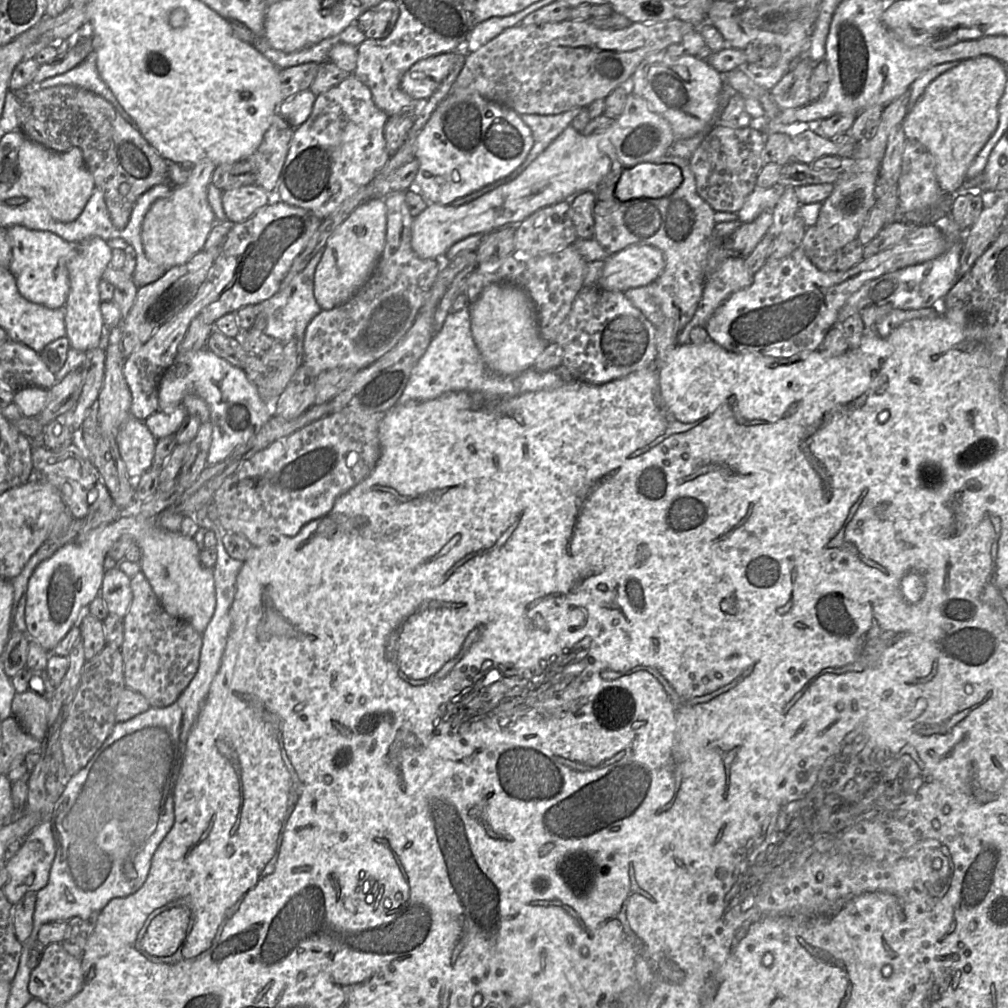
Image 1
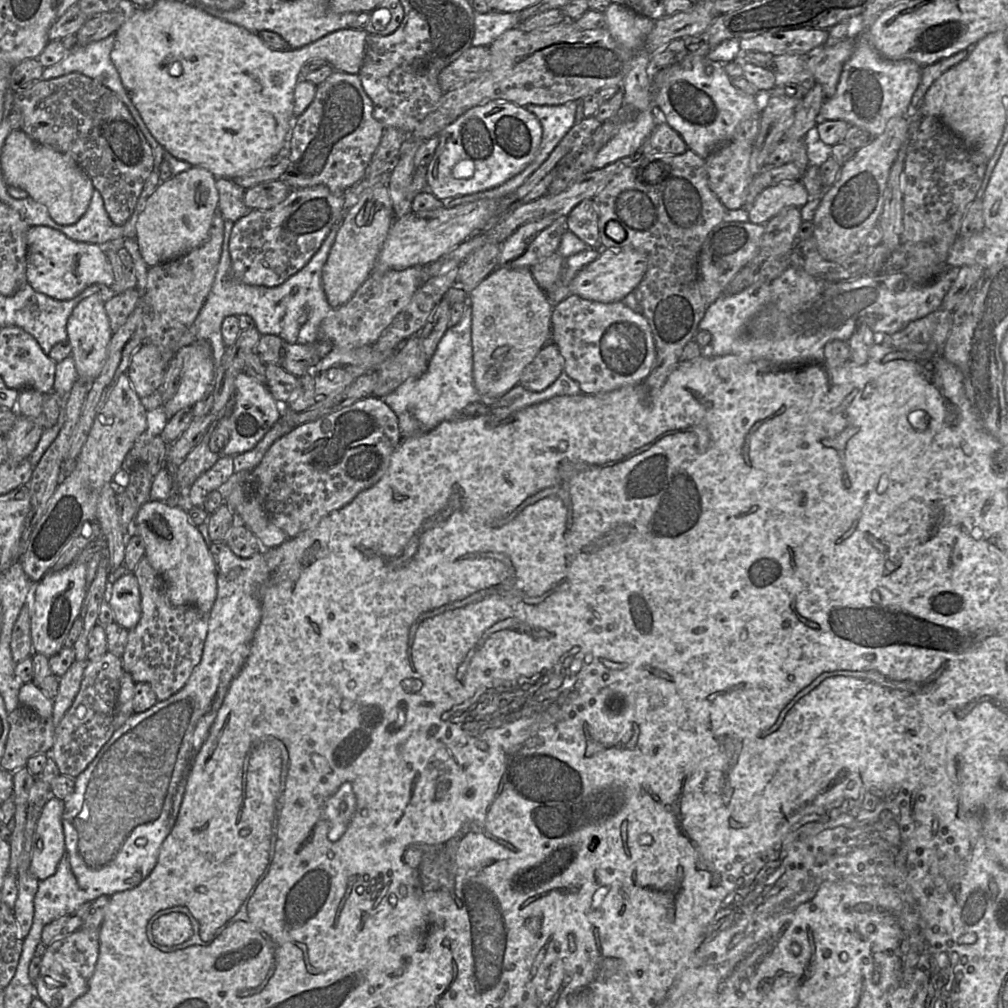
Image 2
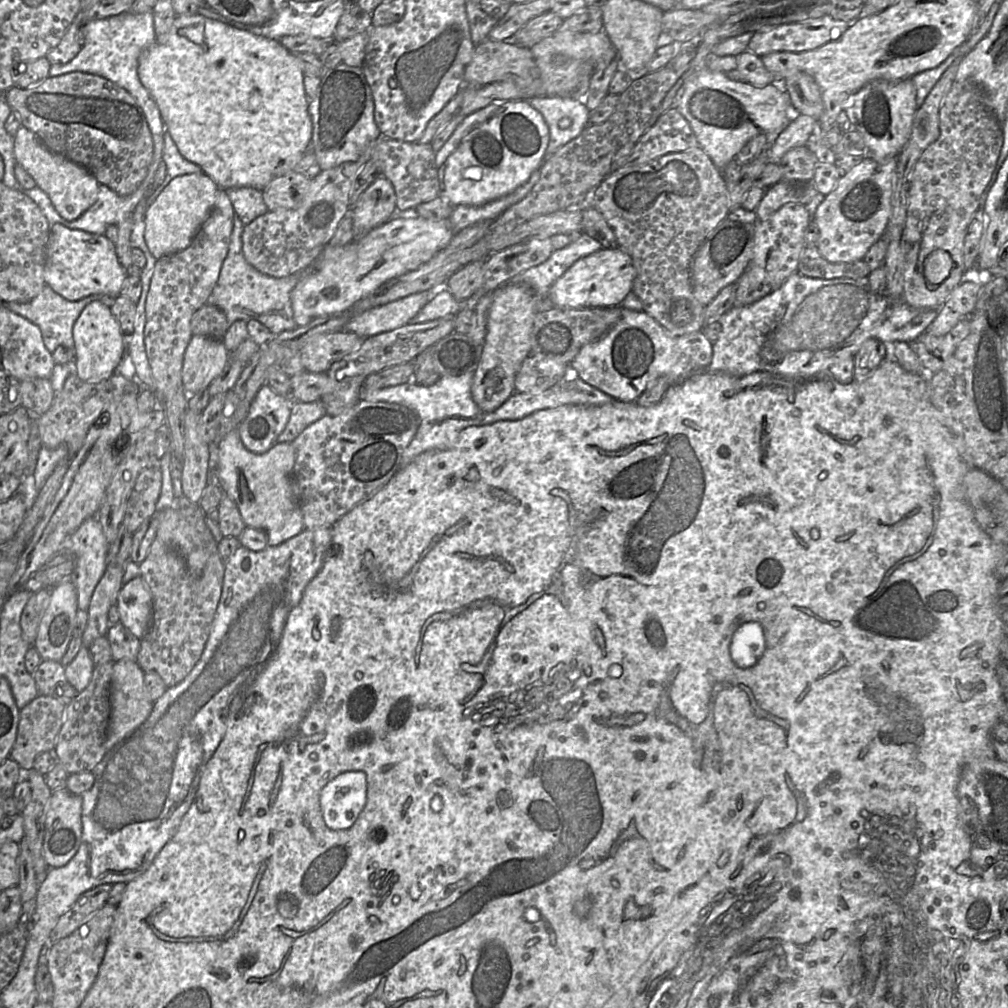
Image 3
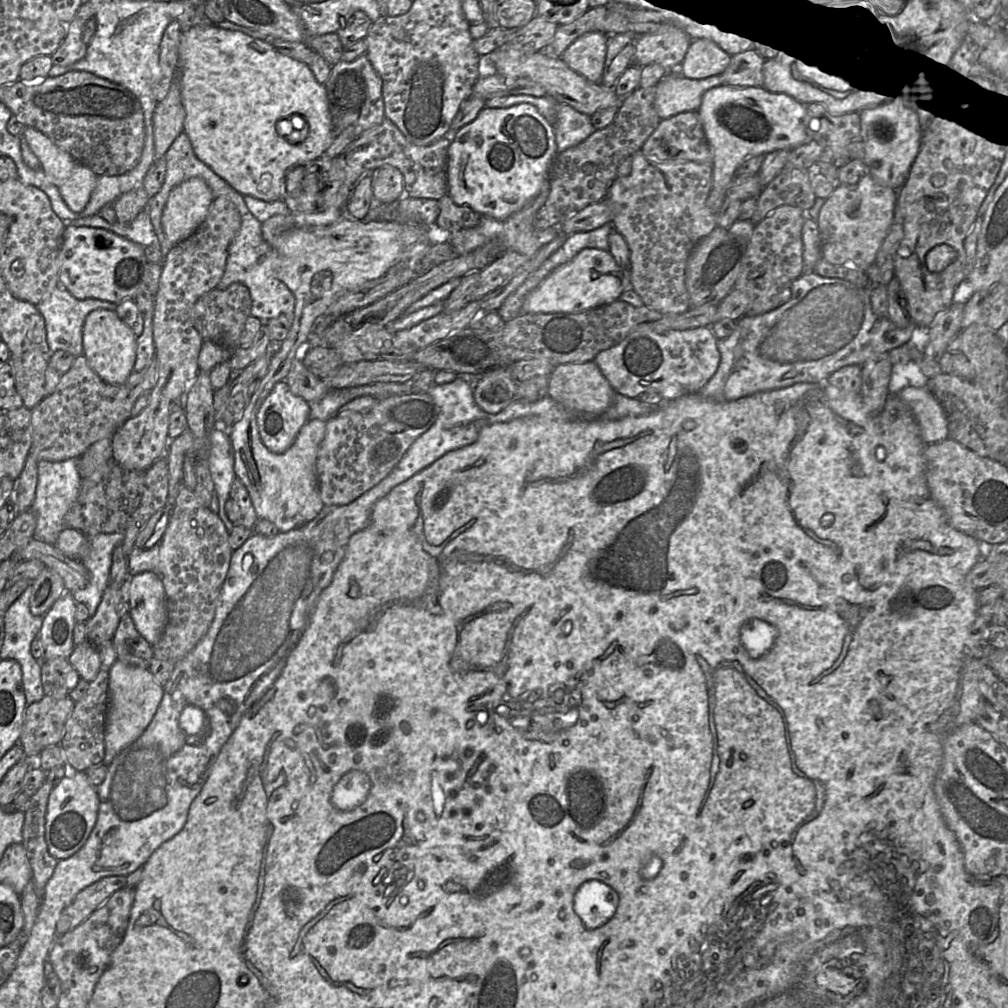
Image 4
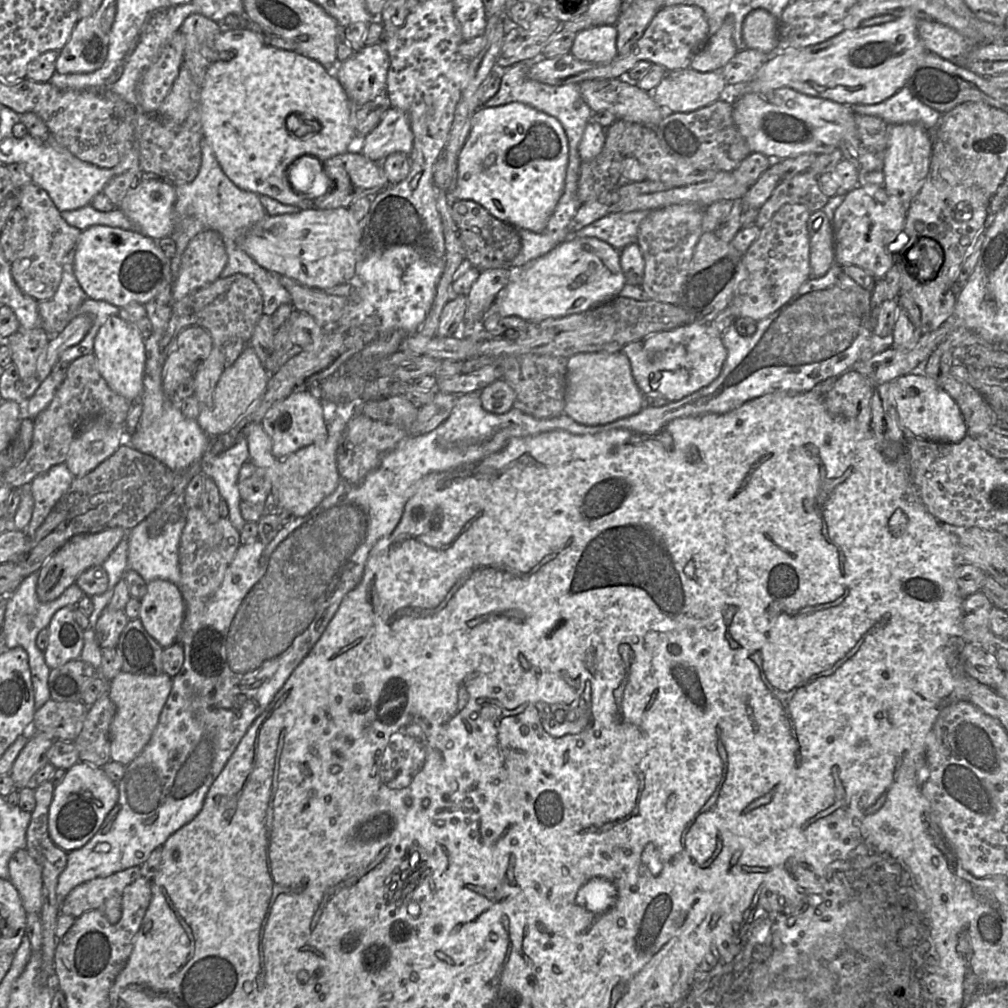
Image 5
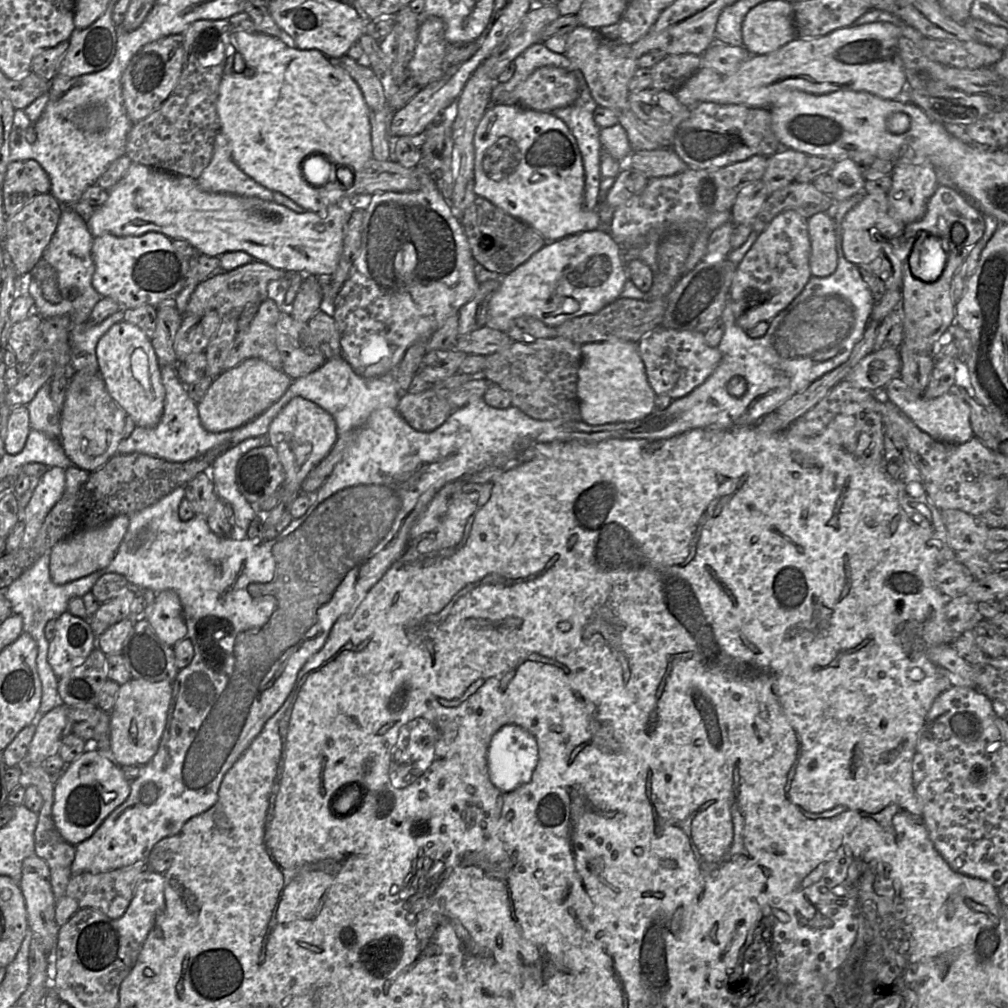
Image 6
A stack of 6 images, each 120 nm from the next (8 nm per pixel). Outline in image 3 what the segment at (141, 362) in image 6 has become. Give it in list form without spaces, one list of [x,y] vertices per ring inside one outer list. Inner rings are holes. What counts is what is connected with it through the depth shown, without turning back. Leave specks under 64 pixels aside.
[[[100,301],[89,303],[73,325],[74,361],[73,369],[77,376],[86,382],[100,382],[118,372],[126,353],[126,336],[107,307]]]

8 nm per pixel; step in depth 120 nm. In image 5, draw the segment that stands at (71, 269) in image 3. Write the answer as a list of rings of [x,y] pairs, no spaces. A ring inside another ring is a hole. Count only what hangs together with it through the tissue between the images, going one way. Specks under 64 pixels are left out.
[[[94,225],[81,231],[74,249],[74,275],[88,298],[106,301],[119,308],[130,303],[145,304],[163,288],[172,284],[171,258],[158,247],[156,240],[138,230]]]

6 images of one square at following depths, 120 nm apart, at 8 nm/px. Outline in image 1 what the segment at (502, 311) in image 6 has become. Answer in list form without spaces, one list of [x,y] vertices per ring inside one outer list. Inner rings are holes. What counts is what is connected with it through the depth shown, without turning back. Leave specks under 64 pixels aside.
[[[646,244],[630,245],[604,260],[596,285],[609,291],[625,292],[652,283],[664,266],[664,256],[658,248]]]

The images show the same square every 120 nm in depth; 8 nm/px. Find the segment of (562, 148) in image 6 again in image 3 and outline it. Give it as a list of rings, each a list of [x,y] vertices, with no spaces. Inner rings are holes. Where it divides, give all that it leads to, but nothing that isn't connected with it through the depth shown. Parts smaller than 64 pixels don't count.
[[[525,100],[498,101],[469,114],[436,153],[439,196],[453,206],[478,206],[513,192],[542,166],[549,140],[542,114]]]

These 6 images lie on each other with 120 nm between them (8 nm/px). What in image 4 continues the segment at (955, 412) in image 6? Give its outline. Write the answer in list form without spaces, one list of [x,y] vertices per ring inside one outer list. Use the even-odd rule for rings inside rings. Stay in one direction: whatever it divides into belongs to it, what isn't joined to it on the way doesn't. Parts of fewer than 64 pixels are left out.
[[[906,387],[899,391],[897,396],[914,415],[925,445],[949,438],[944,409],[926,387]]]

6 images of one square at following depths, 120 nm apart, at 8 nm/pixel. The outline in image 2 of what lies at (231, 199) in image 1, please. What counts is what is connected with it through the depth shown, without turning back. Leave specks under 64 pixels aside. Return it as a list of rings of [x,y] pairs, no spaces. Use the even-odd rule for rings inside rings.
[[[283,179],[263,182],[246,189],[244,204],[251,210],[269,210],[284,201],[291,190]]]

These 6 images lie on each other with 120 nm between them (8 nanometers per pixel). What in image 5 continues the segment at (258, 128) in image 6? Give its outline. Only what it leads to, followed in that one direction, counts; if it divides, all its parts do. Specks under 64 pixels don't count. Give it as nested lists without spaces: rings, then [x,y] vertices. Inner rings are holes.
[[[238,28],[238,29],[224,29],[222,30],[217,37],[215,38],[215,48],[220,53],[230,51],[233,52],[232,58],[230,60],[222,60],[219,59],[218,61],[212,63],[209,68],[207,69],[204,84],[201,89],[201,122],[202,122],[202,130],[203,130],[203,137],[211,146],[214,155],[225,173],[225,175],[239,188],[257,193],[258,195],[265,195],[269,196],[281,203],[289,204],[293,206],[297,206],[300,209],[308,209],[313,206],[313,198],[317,198],[314,196],[306,196],[298,192],[296,189],[297,186],[300,187],[301,190],[305,190],[307,188],[308,192],[310,193],[314,188],[314,183],[318,184],[318,187],[321,188],[321,191],[315,192],[319,196],[324,192],[322,190],[325,189],[325,186],[328,183],[327,178],[325,178],[325,182],[320,184],[320,177],[317,181],[310,181],[309,183],[305,183],[307,181],[306,178],[302,180],[299,178],[299,182],[296,181],[294,176],[294,167],[293,164],[297,159],[302,156],[311,156],[313,158],[317,158],[319,161],[324,161],[336,155],[344,154],[353,149],[353,147],[358,143],[358,140],[355,140],[355,132],[350,125],[350,118],[351,113],[353,111],[353,106],[343,89],[342,85],[340,84],[339,80],[334,75],[335,68],[333,71],[327,71],[321,63],[311,58],[308,58],[298,52],[295,51],[288,51],[279,48],[275,48],[271,45],[265,44],[260,37],[246,29],[246,28]],[[316,120],[319,125],[320,129],[314,135],[304,135],[301,138],[297,137],[294,133],[294,130],[291,129],[292,126],[295,127],[295,131],[298,130],[306,130],[311,122]]]

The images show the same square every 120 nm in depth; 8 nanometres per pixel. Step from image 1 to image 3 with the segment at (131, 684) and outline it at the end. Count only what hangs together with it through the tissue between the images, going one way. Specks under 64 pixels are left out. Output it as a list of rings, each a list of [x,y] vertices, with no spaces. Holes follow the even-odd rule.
[[[175,497],[174,508],[198,531],[207,548],[209,558],[200,576],[193,575],[178,550],[155,538],[148,554],[140,564],[141,577],[145,580],[152,596],[152,620],[147,633],[140,639],[140,650],[136,662],[144,672],[154,671],[161,676],[167,687],[182,682],[200,659],[209,637],[211,624],[221,597],[225,563],[218,551],[218,542],[214,539],[206,522],[206,513],[198,503],[187,497]]]

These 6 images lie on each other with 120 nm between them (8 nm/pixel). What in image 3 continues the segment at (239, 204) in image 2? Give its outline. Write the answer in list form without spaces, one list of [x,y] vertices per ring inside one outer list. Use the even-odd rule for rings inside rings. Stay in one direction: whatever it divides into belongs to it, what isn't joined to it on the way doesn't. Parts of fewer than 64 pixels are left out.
[[[235,187],[225,190],[233,205],[235,214],[244,225],[269,211],[263,201],[261,190],[252,187]]]

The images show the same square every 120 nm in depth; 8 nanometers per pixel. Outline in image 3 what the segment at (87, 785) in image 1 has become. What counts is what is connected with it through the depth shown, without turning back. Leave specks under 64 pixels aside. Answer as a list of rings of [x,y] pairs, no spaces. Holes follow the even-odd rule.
[[[333,525],[314,529],[304,529],[298,535],[288,539],[287,541],[276,546],[267,546],[262,551],[252,551],[246,547],[240,546],[226,561],[221,597],[211,624],[208,640],[200,659],[182,682],[175,686],[168,687],[162,697],[154,702],[152,712],[146,721],[113,748],[108,750],[103,759],[92,771],[95,776],[94,784],[90,790],[81,795],[83,798],[83,804],[82,840],[80,847],[74,857],[67,864],[58,868],[50,868],[44,876],[39,877],[39,886],[36,894],[35,910],[33,914],[33,918],[34,916],[38,916],[36,933],[33,935],[33,938],[35,937],[36,939],[35,942],[38,942],[39,939],[49,939],[50,933],[57,924],[59,918],[71,908],[71,906],[84,892],[103,883],[112,884],[133,880],[149,868],[159,852],[174,837],[184,815],[187,813],[193,802],[201,774],[225,735],[229,706],[232,699],[248,678],[255,675],[253,681],[255,680],[258,673],[265,667],[274,655],[281,640],[289,612],[300,603],[305,588],[318,574],[332,548],[332,526]]]

